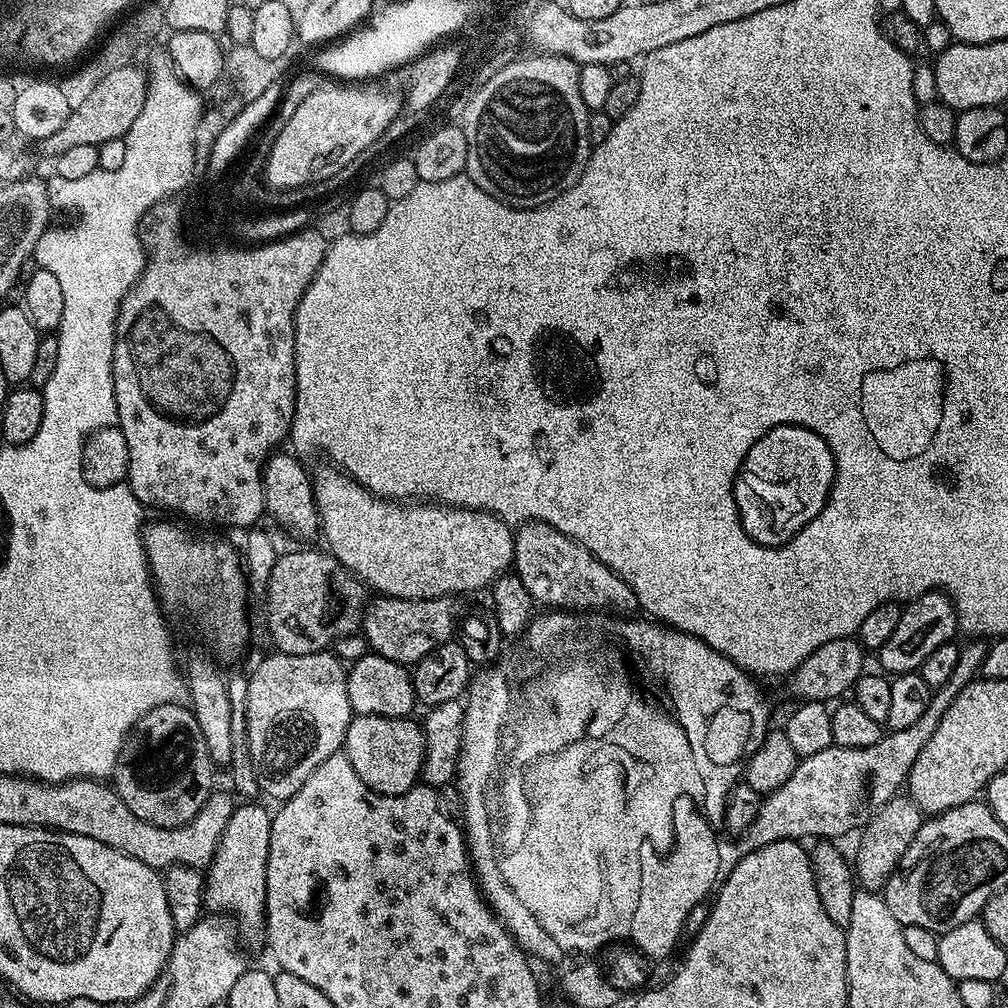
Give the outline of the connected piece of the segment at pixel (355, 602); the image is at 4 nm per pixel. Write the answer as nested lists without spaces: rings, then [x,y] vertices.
[[[304,546],[301,552],[284,552],[275,557],[272,564],[272,573],[266,585],[266,593],[268,592],[268,636],[272,639],[273,649],[282,654],[314,654],[315,652],[323,652],[331,649],[333,645],[344,636],[351,636],[361,631],[364,623],[364,609],[366,607],[366,599],[364,600],[365,585],[361,584],[357,576],[347,572],[346,569],[334,559],[332,553],[327,550],[315,552],[314,549],[308,548],[312,546]]]

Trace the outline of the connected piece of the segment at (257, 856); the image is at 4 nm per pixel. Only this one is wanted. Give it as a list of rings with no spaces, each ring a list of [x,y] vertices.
[[[244,802],[232,811],[230,822],[218,842],[218,850],[206,869],[204,881],[204,906],[209,913],[227,914],[238,925],[238,932],[250,943],[256,944],[266,936],[266,862],[270,854],[270,826],[272,816],[260,802]]]

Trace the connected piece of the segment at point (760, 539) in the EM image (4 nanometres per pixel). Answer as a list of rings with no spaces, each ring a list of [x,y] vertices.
[[[783,424],[770,430],[766,436],[758,438],[754,446],[750,446],[736,476],[736,509],[746,534],[763,548],[779,548],[787,540],[793,540],[820,513],[832,492],[835,477],[834,454],[821,436],[797,424]]]

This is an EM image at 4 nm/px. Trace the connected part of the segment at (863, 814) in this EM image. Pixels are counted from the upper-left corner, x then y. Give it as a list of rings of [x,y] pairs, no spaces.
[[[972,638],[967,643],[968,645],[960,648],[958,662],[954,665],[949,680],[942,682],[942,686],[938,686],[933,691],[932,700],[926,706],[925,712],[919,716],[918,722],[914,722],[914,726],[897,732],[889,731],[887,734],[881,735],[880,740],[874,742],[874,746],[862,746],[861,748],[833,746],[821,750],[819,754],[803,757],[797,763],[794,774],[790,774],[788,781],[783,786],[778,786],[778,790],[767,793],[761,799],[758,818],[754,818],[754,822],[750,822],[748,829],[740,836],[719,841],[718,858],[721,869],[730,870],[734,866],[738,866],[738,862],[742,862],[742,858],[746,858],[746,854],[750,854],[762,846],[770,846],[774,842],[783,840],[804,842],[807,841],[807,836],[836,838],[832,836],[844,836],[847,832],[854,831],[853,833],[855,833],[857,830],[863,829],[868,819],[905,787],[910,770],[914,766],[914,758],[918,758],[918,754],[922,754],[922,746],[926,746],[926,742],[930,742],[930,734],[934,734],[934,730],[938,730],[938,722],[942,722],[942,714],[946,714],[946,710],[950,710],[950,702],[954,702],[954,698],[958,698],[958,694],[962,694],[962,690],[966,690],[966,686],[971,680],[975,680],[981,675],[984,659],[990,647],[989,641],[984,638]]]

